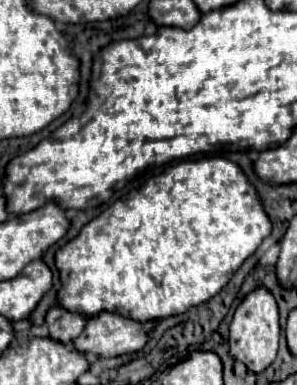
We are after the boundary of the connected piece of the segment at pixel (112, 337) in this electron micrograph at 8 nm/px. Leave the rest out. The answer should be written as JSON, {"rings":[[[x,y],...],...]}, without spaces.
{"rings":[[[102,311],[88,319],[82,335],[78,339],[74,339],[72,345],[78,347],[80,351],[94,353],[100,357],[116,357],[116,355],[124,355],[124,353],[136,353],[150,341],[150,331],[154,329],[154,325],[156,325],[156,321],[140,323],[140,321],[134,321],[134,319],[118,315],[118,313]]]}

